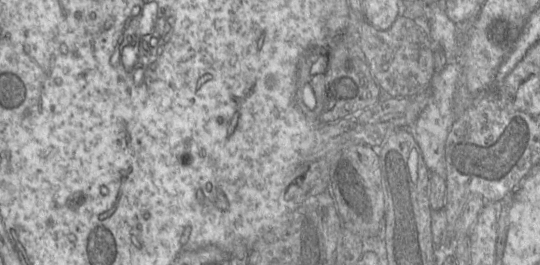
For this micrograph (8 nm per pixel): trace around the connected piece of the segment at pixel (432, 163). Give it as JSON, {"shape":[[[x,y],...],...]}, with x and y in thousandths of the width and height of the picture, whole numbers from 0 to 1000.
{"shape":[[[854,230],[831,234],[815,275],[804,275],[794,328],[800,340],[796,385],[776,430],[761,483],[776,547],[789,626],[796,653],[811,657],[826,675],[824,543],[835,475],[844,453],[839,415],[839,370],[856,272]]]}

